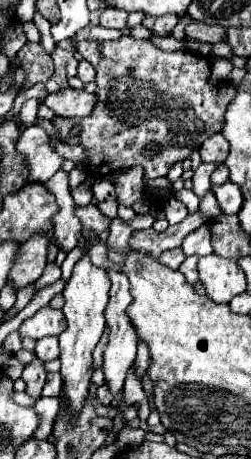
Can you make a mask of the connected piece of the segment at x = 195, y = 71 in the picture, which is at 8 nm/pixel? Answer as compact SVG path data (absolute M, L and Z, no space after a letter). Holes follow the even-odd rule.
M121 36L111 42L77 42L77 52L93 64L95 76L95 106L89 118L59 118L51 122L59 130L59 140L65 144L79 144L87 156L87 174L93 178L107 176L111 172L143 166L145 178L153 180L167 176L167 170L191 156L211 134L223 128L223 116L229 100L235 98L235 88L231 84L211 84L209 82L209 62L203 56L191 52L163 52L151 44L151 40L135 40L131 36ZM79 124L83 130L79 136L71 136L71 126Z

